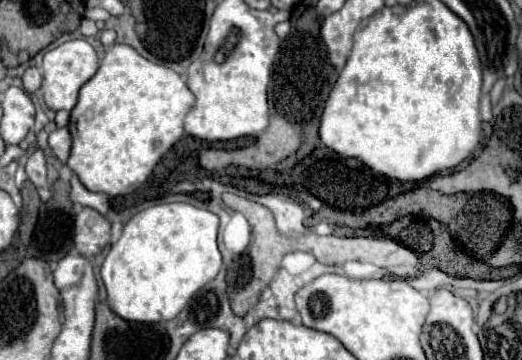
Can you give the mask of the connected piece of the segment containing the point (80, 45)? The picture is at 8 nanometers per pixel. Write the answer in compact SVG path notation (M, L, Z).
M85 39L67 41L67 43L47 51L43 57L43 85L41 85L47 107L53 111L59 111L59 109L71 111L77 103L79 89L97 73L97 67L99 67L97 53Z

